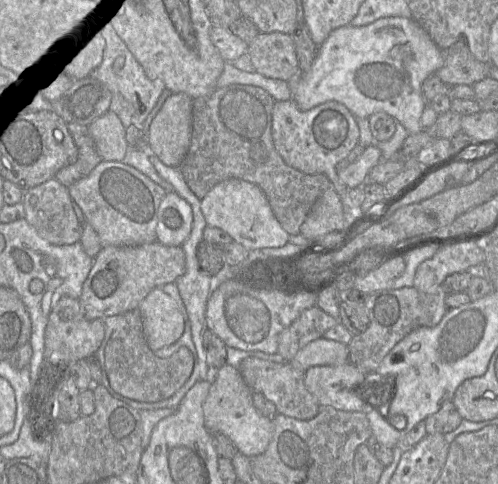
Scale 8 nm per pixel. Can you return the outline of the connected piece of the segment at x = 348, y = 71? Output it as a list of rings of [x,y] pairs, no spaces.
[[[384,17],[365,26],[345,25],[333,30],[318,47],[310,70],[290,79],[292,99],[302,111],[308,111],[328,101],[346,106],[356,118],[367,118],[376,112],[385,112],[401,123],[409,134],[424,130],[421,115],[428,105],[422,93],[426,78],[444,65],[442,50],[428,33],[411,17]]]

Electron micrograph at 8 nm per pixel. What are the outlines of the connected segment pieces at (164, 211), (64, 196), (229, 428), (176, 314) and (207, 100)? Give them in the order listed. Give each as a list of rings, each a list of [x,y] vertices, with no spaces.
[[[175,191],[167,192],[159,205],[157,241],[167,246],[181,246],[193,224],[190,204]]]
[[[52,178],[23,192],[22,203],[25,219],[42,238],[54,245],[70,245],[80,242],[81,225],[74,212],[68,187],[61,184],[56,178]]]
[[[228,364],[213,372],[213,382],[203,403],[204,425],[209,432],[218,432],[229,438],[238,452],[248,458],[262,454],[273,435],[272,418],[261,415],[253,405],[252,391],[240,371]]]
[[[161,287],[154,288],[142,300],[139,311],[146,341],[152,352],[175,343],[182,336],[183,316],[175,301]]]
[[[241,84],[216,88],[208,96],[193,99],[192,137],[180,169],[186,184],[200,200],[224,180],[236,178],[258,185],[282,228],[290,235],[297,235],[316,200],[332,187],[332,183],[324,174],[309,175],[288,166],[276,151],[272,139],[274,103],[273,97],[263,88]]]

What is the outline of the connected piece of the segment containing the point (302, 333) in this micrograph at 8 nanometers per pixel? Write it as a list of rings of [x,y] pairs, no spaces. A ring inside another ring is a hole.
[[[316,305],[304,310],[278,337],[277,353],[290,361],[308,343],[323,337],[339,321]]]

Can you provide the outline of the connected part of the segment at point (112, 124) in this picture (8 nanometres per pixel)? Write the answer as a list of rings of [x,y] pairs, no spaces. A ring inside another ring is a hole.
[[[108,111],[87,126],[95,149],[103,161],[122,162],[130,148],[119,117]]]

